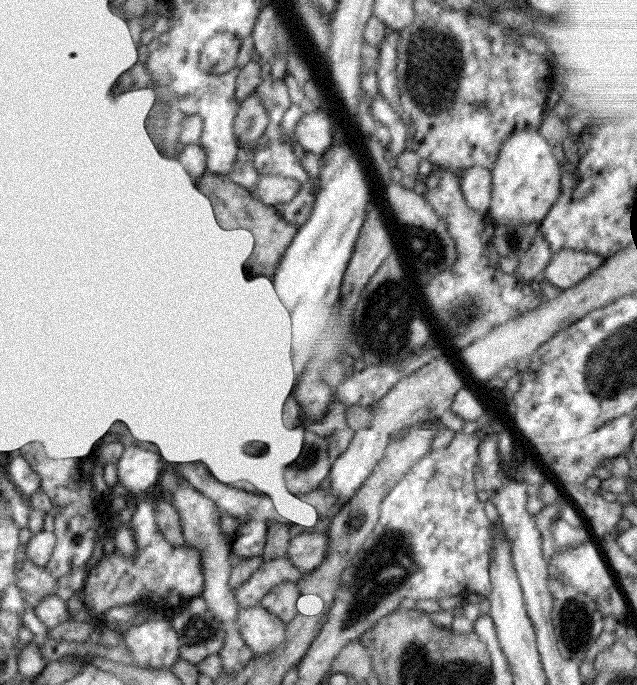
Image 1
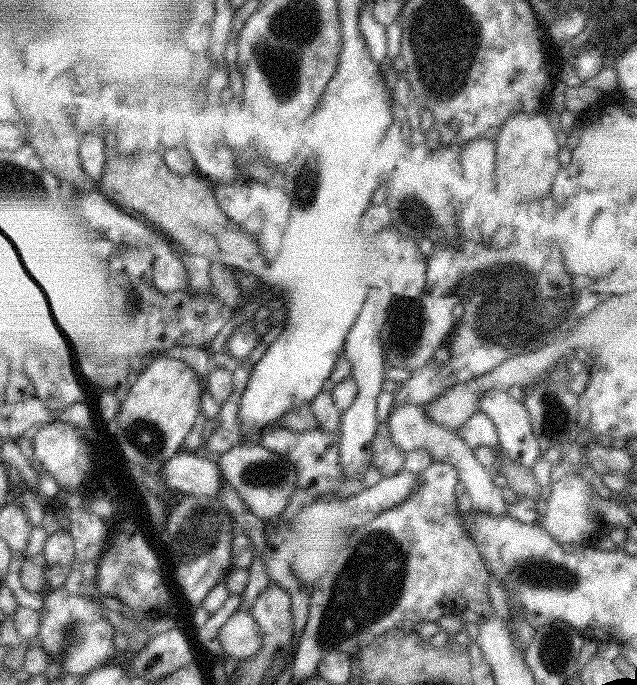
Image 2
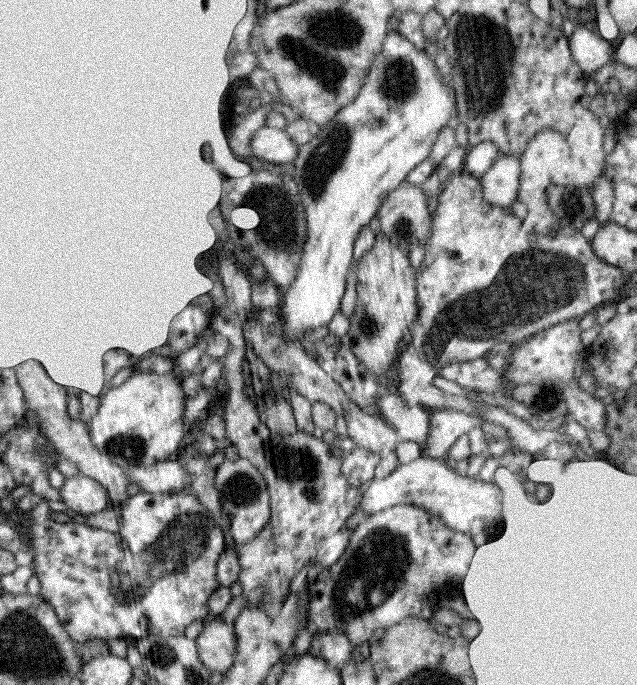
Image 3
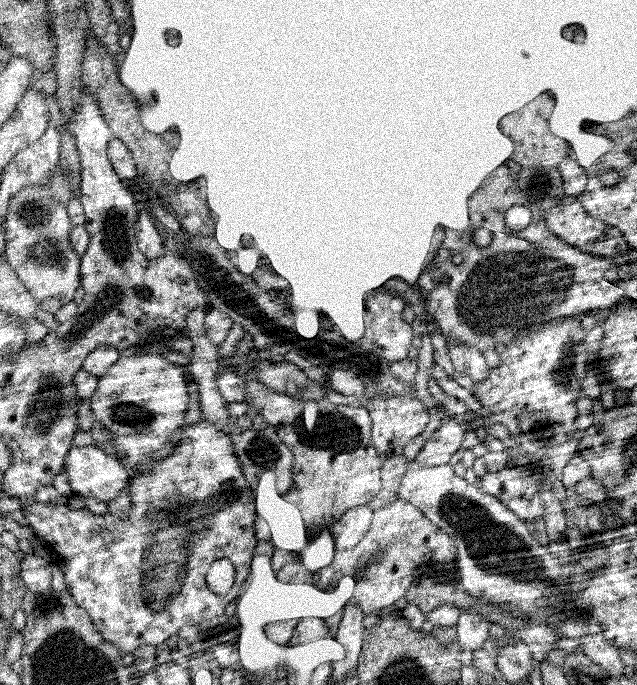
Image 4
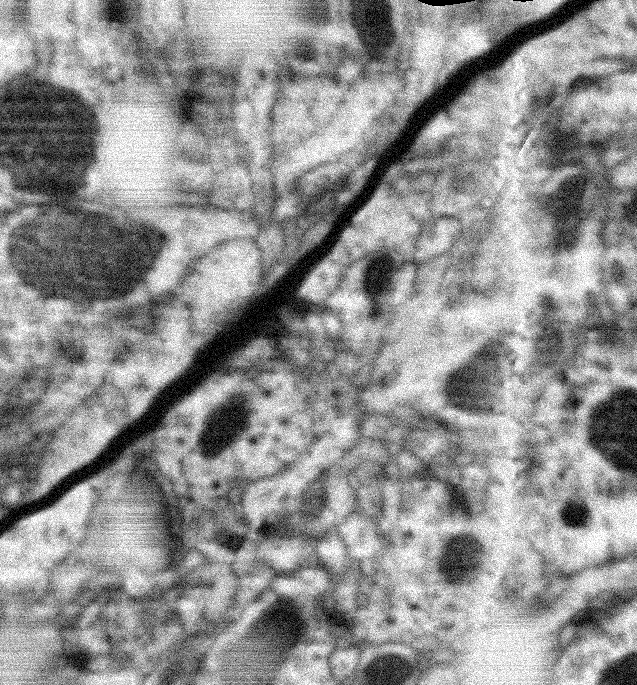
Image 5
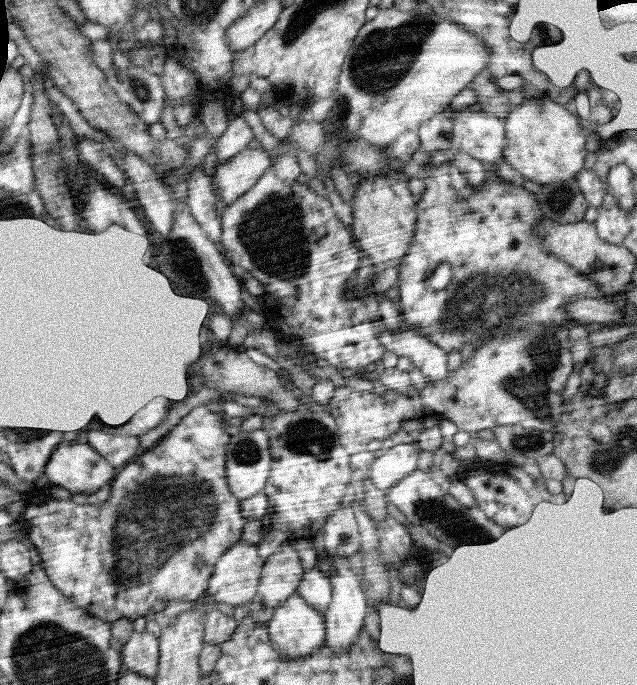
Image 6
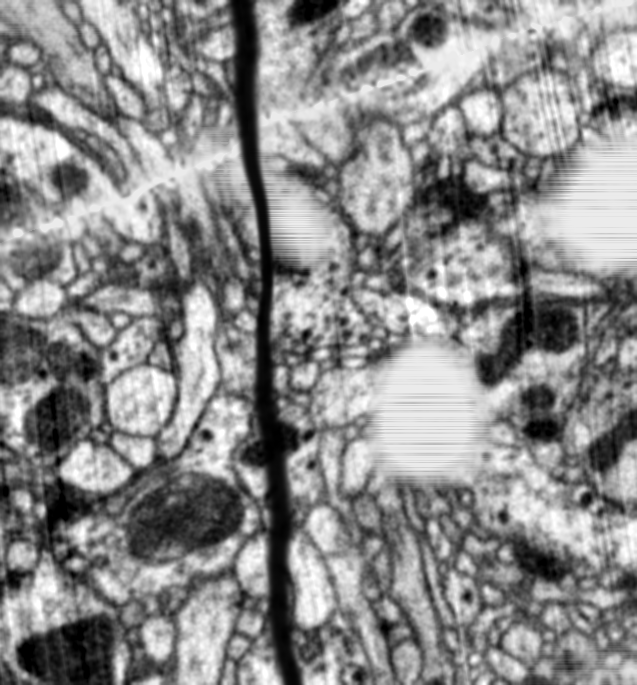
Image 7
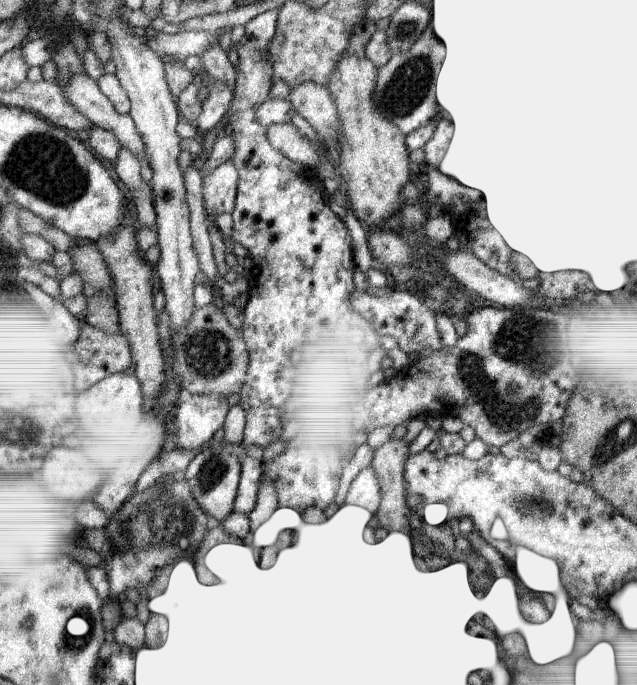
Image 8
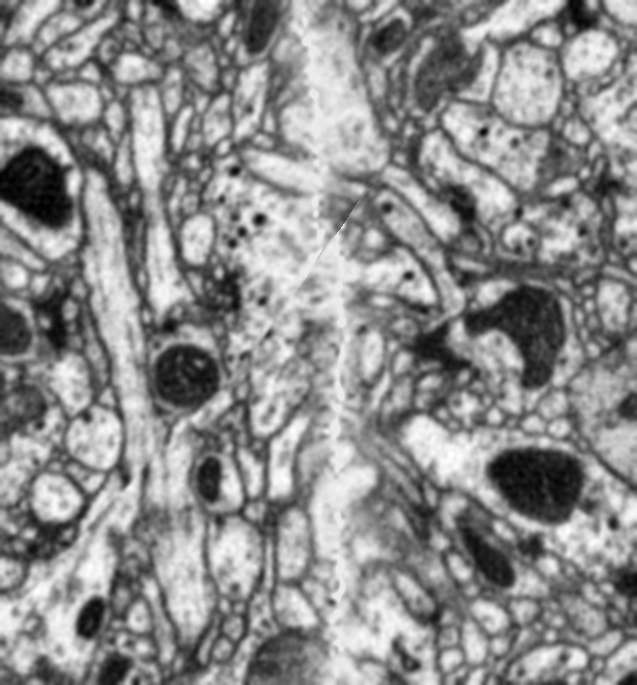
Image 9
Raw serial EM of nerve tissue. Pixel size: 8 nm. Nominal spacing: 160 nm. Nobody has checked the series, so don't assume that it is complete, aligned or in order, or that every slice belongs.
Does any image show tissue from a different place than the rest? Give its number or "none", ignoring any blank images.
5

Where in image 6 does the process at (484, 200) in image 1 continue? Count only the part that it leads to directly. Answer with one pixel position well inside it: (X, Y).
(479, 133)

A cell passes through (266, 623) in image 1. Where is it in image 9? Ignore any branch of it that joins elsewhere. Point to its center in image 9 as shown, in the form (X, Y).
(234, 545)

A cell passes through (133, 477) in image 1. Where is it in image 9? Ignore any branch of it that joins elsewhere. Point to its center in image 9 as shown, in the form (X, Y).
(55, 500)

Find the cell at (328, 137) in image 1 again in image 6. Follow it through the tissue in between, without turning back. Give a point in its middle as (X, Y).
(234, 178)

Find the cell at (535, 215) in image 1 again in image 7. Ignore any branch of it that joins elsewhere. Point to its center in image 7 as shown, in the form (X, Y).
(542, 110)

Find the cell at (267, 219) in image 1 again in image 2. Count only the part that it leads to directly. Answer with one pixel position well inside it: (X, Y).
(184, 206)

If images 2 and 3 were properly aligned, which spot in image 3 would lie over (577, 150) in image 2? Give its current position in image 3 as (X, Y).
(630, 148)

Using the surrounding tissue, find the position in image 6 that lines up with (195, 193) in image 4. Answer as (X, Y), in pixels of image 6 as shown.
(181, 204)

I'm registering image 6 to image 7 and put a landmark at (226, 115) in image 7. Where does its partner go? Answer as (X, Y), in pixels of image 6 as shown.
(229, 112)

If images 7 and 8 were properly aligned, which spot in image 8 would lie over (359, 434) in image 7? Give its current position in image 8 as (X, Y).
(378, 452)

